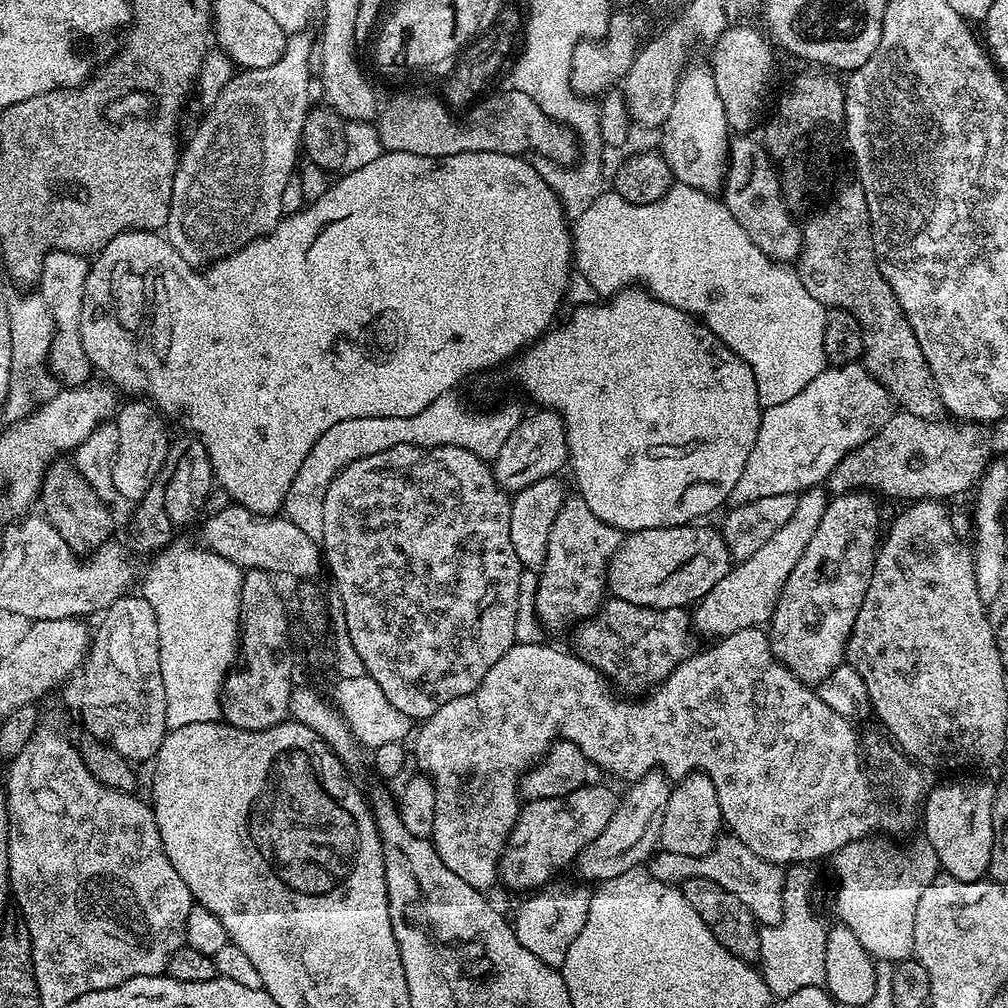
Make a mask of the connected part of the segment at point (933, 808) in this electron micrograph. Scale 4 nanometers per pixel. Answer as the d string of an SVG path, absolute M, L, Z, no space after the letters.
M948 780L923 797L922 836L929 840L935 863L944 867L951 879L974 882L987 877L990 846L994 846L993 799L993 785L980 780Z

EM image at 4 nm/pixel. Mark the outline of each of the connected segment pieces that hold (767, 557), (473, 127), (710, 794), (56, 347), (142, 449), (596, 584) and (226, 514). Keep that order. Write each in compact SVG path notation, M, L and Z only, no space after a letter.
M820 486L799 493L790 522L786 522L782 530L775 531L758 551L750 554L750 558L729 568L722 582L718 582L718 586L714 586L714 590L695 605L696 613L693 611L690 616L693 629L699 635L701 632L704 636L719 638L738 630L767 625L780 600L782 586L786 586L786 578L790 578L790 570L798 566L802 550L806 550L810 538L814 538L814 530L818 530L818 522L822 522L822 514L826 514L829 499L829 493Z
M513 88L495 92L477 101L460 124L442 100L440 102L436 98L418 94L394 97L377 113L376 127L383 149L423 157L449 157L450 154L470 152L524 156L532 150L536 156L569 166L579 159L579 140L576 136L563 124L550 119L528 94Z
M691 772L689 776L683 776L669 794L659 847L670 854L704 856L716 845L721 832L722 817L718 806L718 790L714 790L714 782L710 782L704 772Z
M51 252L42 262L38 291L56 323L56 338L49 348L47 367L64 386L79 386L93 379L94 369L82 346L82 302L86 298L86 278L90 260L73 252Z
M132 398L129 401L129 404L124 405L123 403L119 407L114 417L114 423L118 430L118 450L114 458L114 486L117 497L125 496L130 502L137 502L143 498L152 484L157 483L160 479L160 471L170 447L170 435L168 436L167 430L164 429L165 417L151 403L140 398Z
M579 494L566 496L550 528L546 558L537 582L536 614L545 633L567 633L581 620L589 620L600 611L606 599L608 565L624 537L619 528L602 522Z
M235 502L216 512L200 528L203 547L209 552L226 558L241 570L257 568L260 572L270 572L284 576L297 576L300 582L308 582L322 572L322 548L314 538L310 538L294 522L287 518L269 518L246 510Z

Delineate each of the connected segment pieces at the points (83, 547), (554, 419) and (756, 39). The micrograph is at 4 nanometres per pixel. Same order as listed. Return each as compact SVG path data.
M57 458L44 471L44 481L40 487L39 503L44 503L42 515L45 520L62 534L66 546L81 558L87 558L99 550L103 544L109 543L112 536L112 512L109 505L94 490L94 486L68 458Z
M532 410L521 419L520 424L505 440L505 445L490 467L494 478L501 488L509 494L515 494L526 486L531 486L539 479L555 477L560 467L568 464L568 443L564 419L551 410Z
M736 24L724 31L711 47L712 58L708 64L724 106L727 124L733 133L751 133L765 115L764 108L774 78L774 54L771 47L771 41L762 32L760 34L750 26Z

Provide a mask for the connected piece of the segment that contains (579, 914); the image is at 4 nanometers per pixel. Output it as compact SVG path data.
M545 887L535 894L529 895L524 905L514 916L514 927L518 942L534 954L534 958L542 958L552 968L559 968L566 958L566 950L574 942L574 938L586 926L586 914L590 910L592 892L584 888L552 888Z

